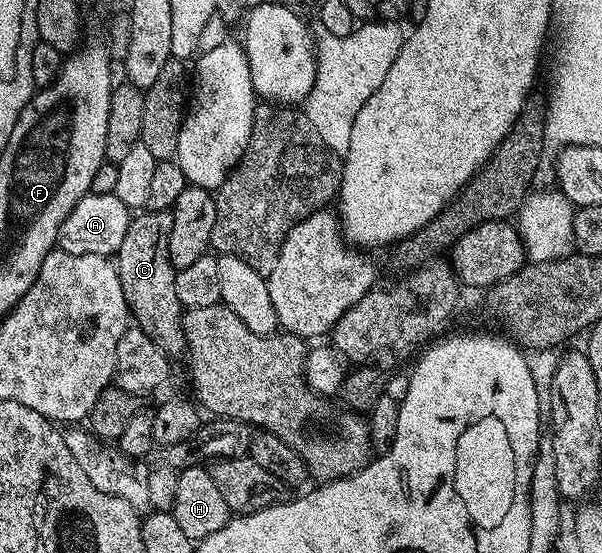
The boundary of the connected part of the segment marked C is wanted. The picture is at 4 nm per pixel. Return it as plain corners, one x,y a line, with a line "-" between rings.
147,209
140,213
143,213
140,217
132,216
117,254
121,291
125,291
127,308
134,324
144,329
162,347
168,358
175,359
185,349
185,308
177,299
174,286
177,270
169,259
169,231
173,231
173,215
170,209

